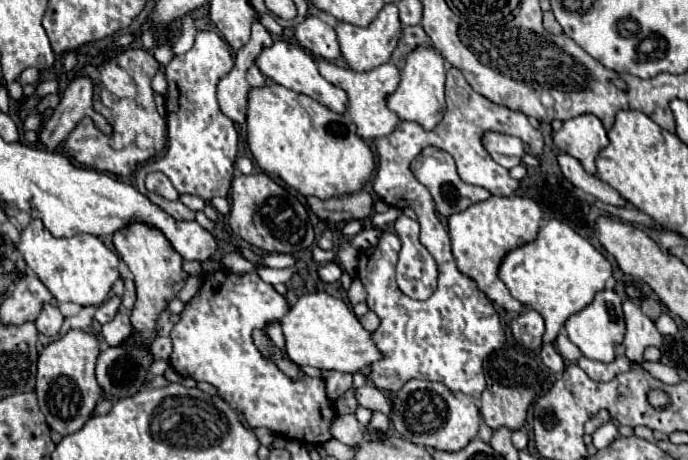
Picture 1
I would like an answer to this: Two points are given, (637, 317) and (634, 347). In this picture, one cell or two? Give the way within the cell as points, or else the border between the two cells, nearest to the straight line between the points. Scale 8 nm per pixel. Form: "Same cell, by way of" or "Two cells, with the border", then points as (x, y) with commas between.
Same cell, by way of (633, 332)

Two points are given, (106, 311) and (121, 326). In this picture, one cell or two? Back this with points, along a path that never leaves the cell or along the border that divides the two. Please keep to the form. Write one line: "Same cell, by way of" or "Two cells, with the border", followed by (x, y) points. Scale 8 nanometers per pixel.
Two cells, with the border (100, 327), (103, 324), (110, 322), (116, 316), (116, 313), (121, 309)

